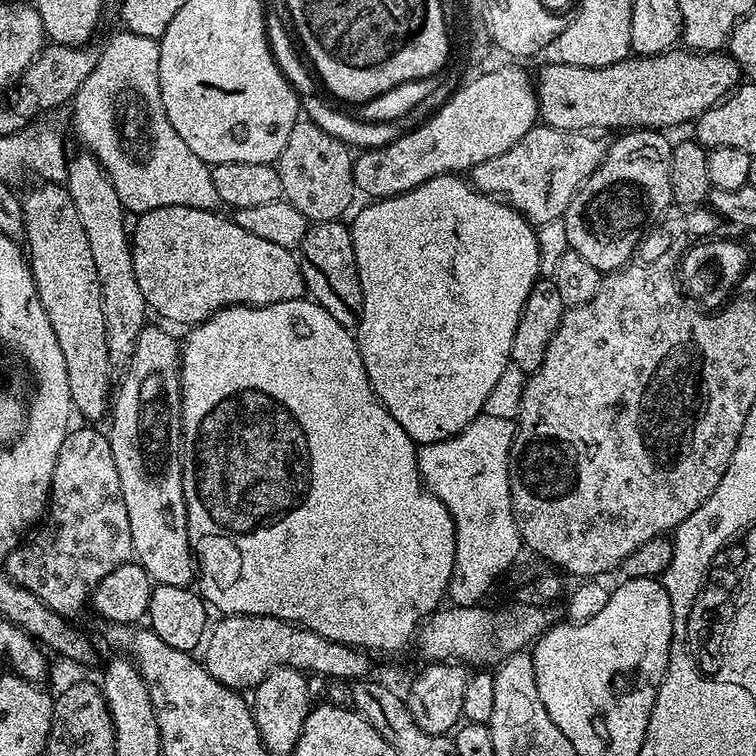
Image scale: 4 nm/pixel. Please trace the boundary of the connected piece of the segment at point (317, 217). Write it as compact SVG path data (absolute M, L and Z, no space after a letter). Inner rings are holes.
M307 118L297 120L275 165L282 178L283 199L310 222L340 220L352 204L352 195L358 192L352 173L353 159L353 149L338 138L330 138L322 126Z

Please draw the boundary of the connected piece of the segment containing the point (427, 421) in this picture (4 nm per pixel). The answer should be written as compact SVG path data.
M456 174L435 176L406 194L385 196L375 202L368 202L357 214L356 221L351 221L350 227L356 273L364 295L360 323L356 325L354 335L374 394L386 406L386 410L390 410L394 422L398 422L398 426L402 426L402 430L406 430L406 434L410 434L410 438L416 441L417 445L457 436L465 426L474 422L476 416L483 413L486 398L494 390L502 372L511 361L510 346L514 346L514 330L518 330L518 322L522 318L526 298L530 298L530 290L534 290L537 280L541 279L536 228L521 212L514 210L503 200L479 192L467 179Z

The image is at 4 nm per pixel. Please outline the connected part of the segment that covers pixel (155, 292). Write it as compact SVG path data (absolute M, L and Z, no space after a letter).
M166 206L158 210L141 212L135 217L136 225L130 228L130 247L132 250L132 261L134 262L134 278L138 278L138 290L142 290L142 298L149 309L152 308L160 316L173 320L176 324L188 324L195 326L209 320L216 312L229 306L251 306L261 308L262 306L277 304L278 302L301 300L307 293L305 279L302 278L300 263L297 255L288 248L277 246L274 242L268 242L266 238L258 238L258 234L250 234L250 230L242 230L235 219L219 216L219 211L207 208L187 208L186 206Z

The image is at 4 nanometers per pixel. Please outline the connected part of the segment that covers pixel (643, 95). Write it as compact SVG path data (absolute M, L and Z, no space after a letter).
M669 50L660 56L636 56L622 62L614 62L605 68L587 68L586 66L570 66L559 62L551 62L540 73L535 73L534 83L536 86L536 101L540 107L538 116L547 127L566 130L567 132L588 132L596 130L592 128L620 128L616 130L669 130L675 124L691 125L702 113L710 110L714 105L719 104L725 96L736 91L742 80L740 67L735 60L723 51L718 52L693 52L691 50Z

